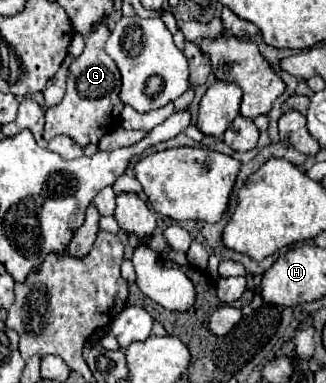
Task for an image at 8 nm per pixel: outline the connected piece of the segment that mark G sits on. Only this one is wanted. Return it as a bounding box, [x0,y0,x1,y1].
[44,23,124,147]

